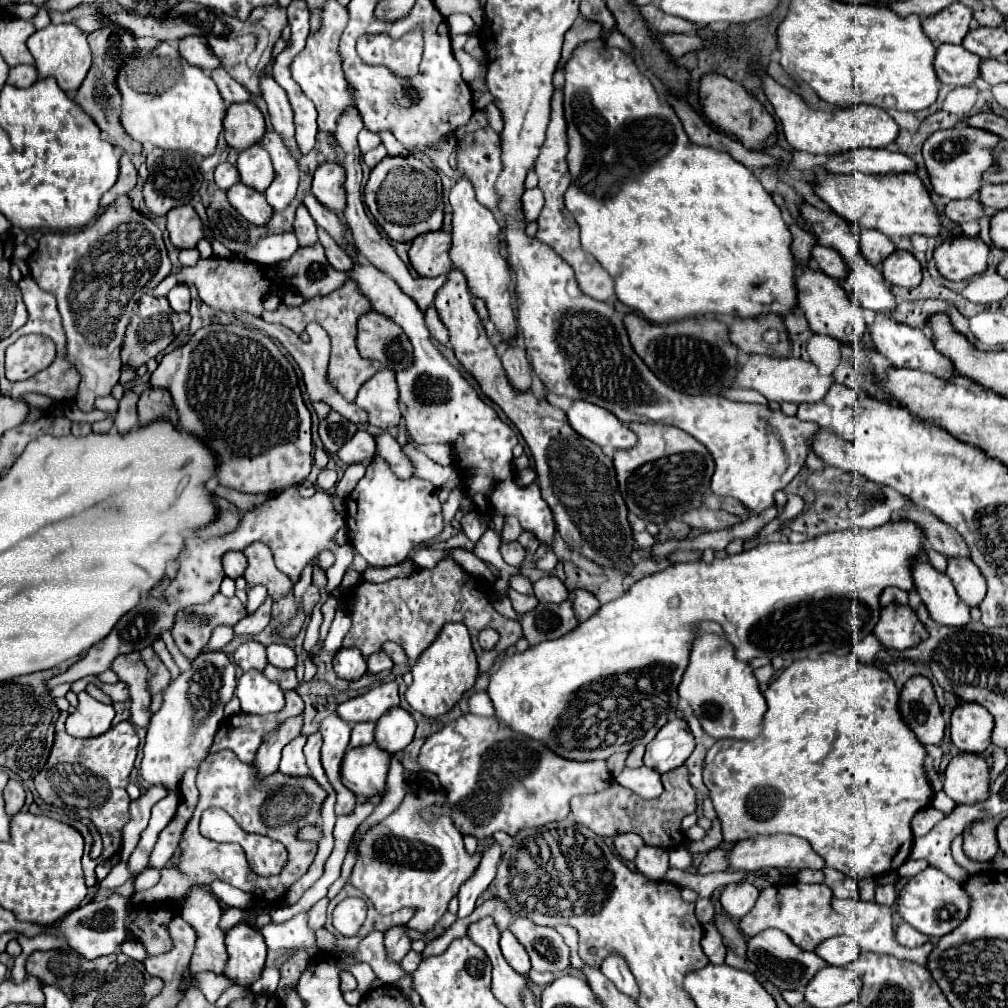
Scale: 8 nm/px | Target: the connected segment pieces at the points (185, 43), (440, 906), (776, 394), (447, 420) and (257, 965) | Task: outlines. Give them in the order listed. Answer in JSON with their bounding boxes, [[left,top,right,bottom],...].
[[179,36,221,72],[349,782,481,932],[735,356,833,404],[303,194,555,546],[225,924,267,988]]

